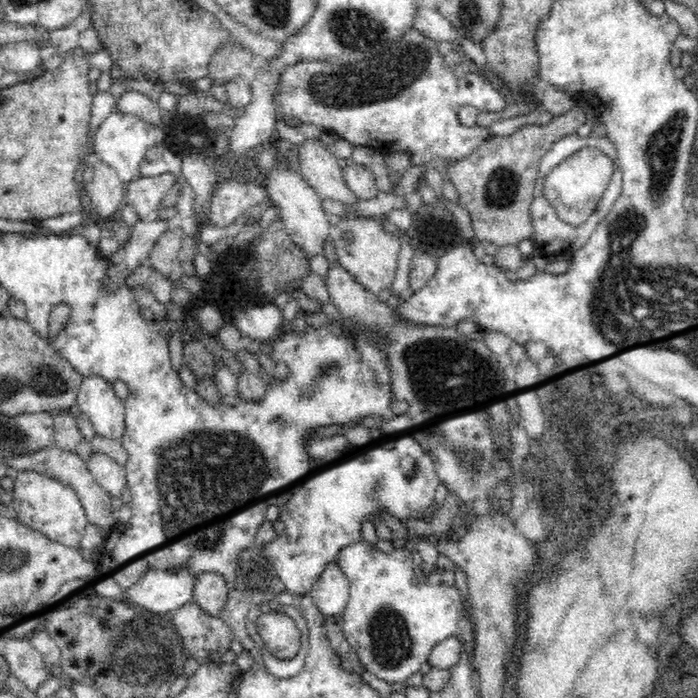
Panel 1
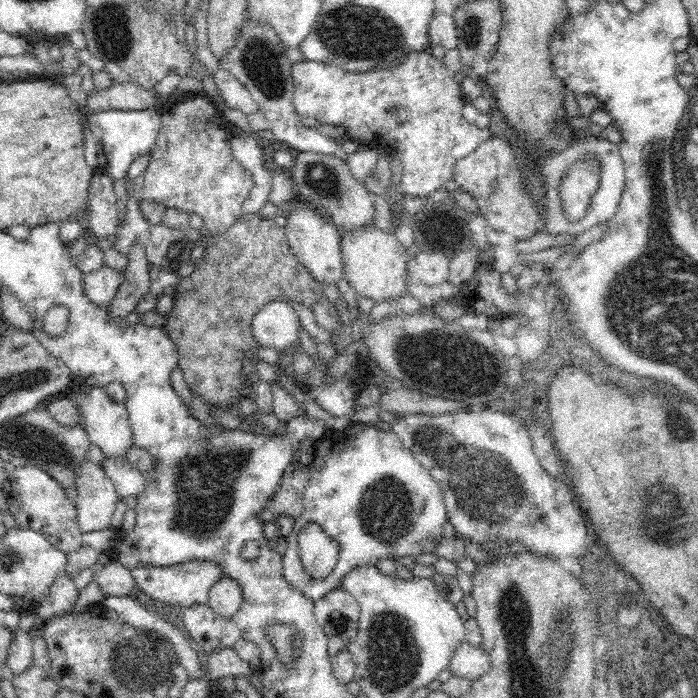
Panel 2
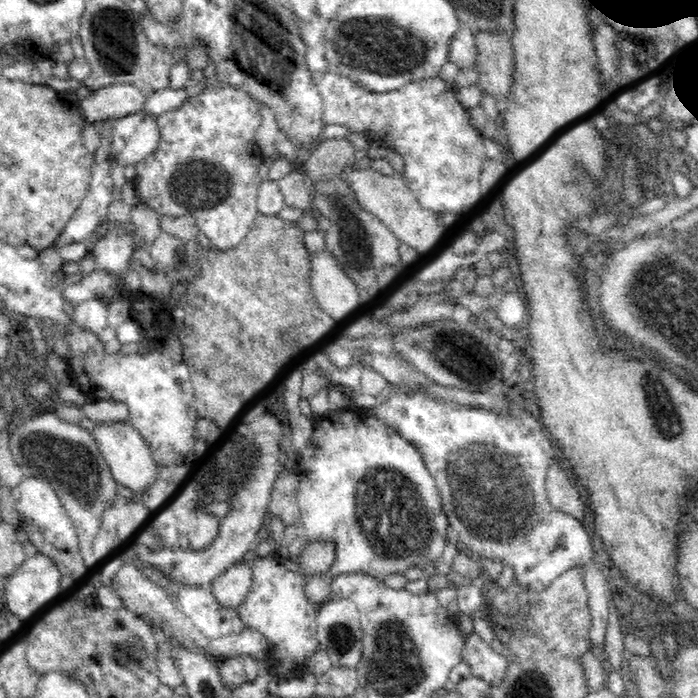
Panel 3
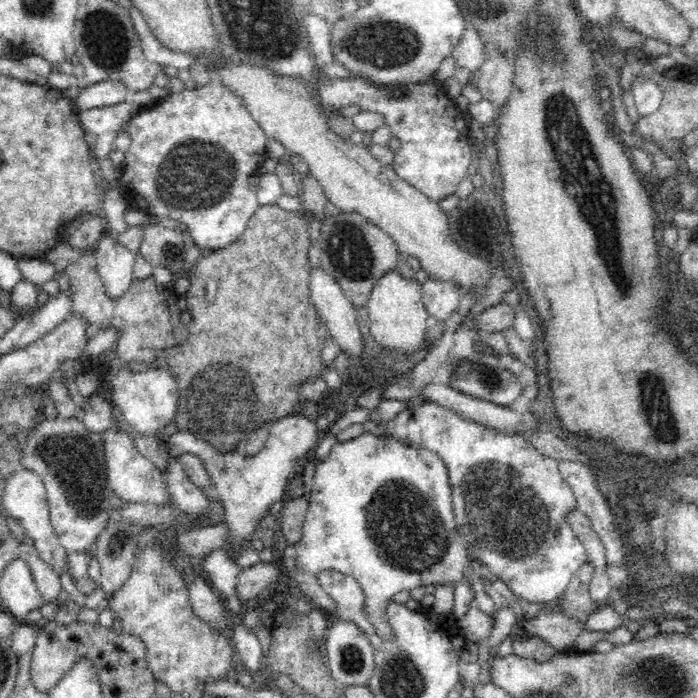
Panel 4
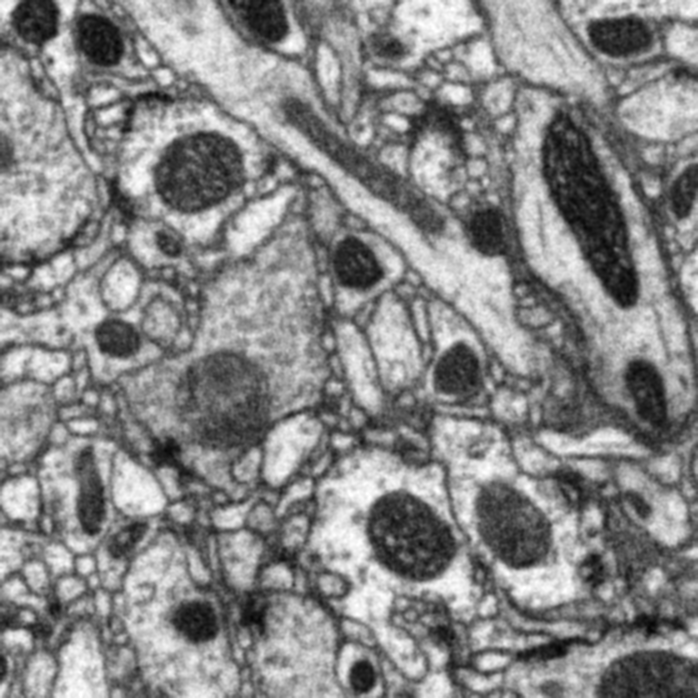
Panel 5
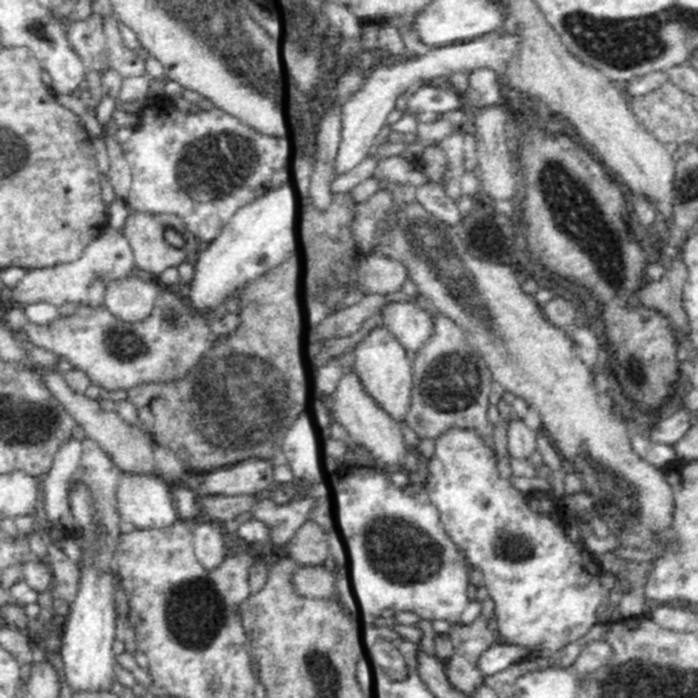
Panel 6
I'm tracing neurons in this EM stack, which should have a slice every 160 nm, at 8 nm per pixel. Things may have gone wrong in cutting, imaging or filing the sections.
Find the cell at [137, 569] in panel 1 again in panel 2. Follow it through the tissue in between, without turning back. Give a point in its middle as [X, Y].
[116, 580]

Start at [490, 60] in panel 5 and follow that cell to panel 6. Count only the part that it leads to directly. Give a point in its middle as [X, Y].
[484, 91]

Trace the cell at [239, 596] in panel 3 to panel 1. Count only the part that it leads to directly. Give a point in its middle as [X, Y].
[209, 593]

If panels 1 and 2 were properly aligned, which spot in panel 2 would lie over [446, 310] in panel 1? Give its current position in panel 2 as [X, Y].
[442, 301]

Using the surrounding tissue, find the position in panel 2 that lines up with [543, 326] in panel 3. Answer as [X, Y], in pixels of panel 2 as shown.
[552, 336]

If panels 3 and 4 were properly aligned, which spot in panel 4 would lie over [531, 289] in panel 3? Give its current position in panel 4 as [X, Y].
[542, 301]

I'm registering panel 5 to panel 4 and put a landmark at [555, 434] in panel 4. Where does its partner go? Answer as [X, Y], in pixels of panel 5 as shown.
[555, 434]

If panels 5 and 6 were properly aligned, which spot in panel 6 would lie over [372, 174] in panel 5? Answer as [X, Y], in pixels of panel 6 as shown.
[360, 176]

